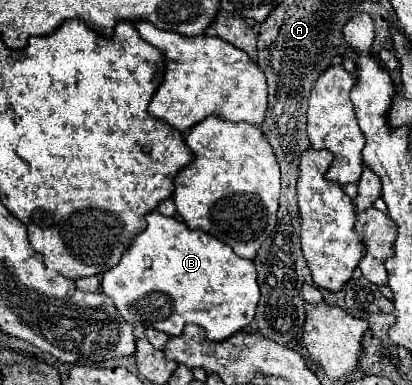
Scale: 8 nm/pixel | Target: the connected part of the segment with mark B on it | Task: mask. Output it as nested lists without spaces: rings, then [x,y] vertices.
[[[153,210],[145,216],[145,220],[147,228],[131,242],[131,246],[121,256],[119,264],[101,276],[101,292],[113,300],[117,312],[131,326],[155,328],[167,332],[169,336],[179,336],[185,324],[189,322],[205,328],[209,340],[225,340],[241,328],[245,328],[253,320],[259,302],[255,264],[247,258],[237,256],[221,240],[209,236],[203,230],[191,230],[177,218],[169,218]]]

